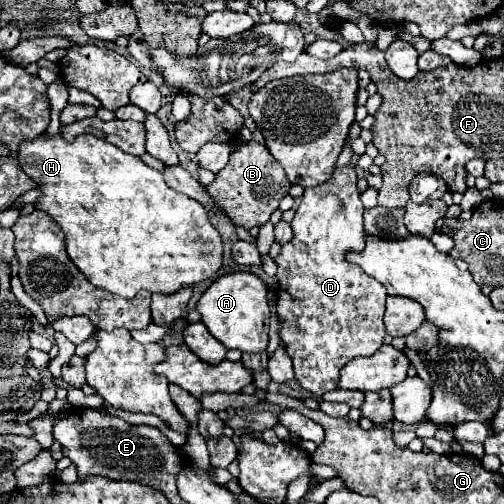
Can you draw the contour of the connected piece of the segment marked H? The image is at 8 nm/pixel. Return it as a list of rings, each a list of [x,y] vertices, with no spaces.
[[[44,132],[34,140],[20,142],[18,162],[42,194],[34,208],[46,212],[60,226],[66,236],[70,260],[90,284],[130,300],[138,290],[162,294],[176,292],[184,284],[192,286],[210,278],[222,266],[222,238],[210,224],[204,206],[168,188],[162,172],[146,166],[138,156],[132,156],[94,134],[80,134],[74,142],[66,142],[62,132],[54,136]]]

